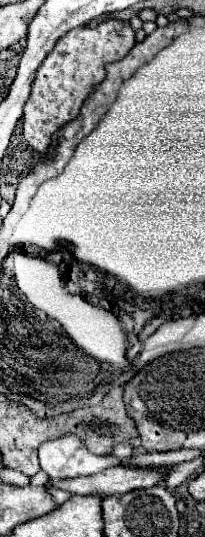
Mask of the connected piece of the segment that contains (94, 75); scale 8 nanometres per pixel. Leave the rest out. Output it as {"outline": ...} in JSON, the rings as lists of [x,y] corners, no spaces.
{"outline":[[[108,19],[98,27],[72,29],[56,41],[54,49],[38,67],[30,97],[24,103],[22,135],[34,151],[46,153],[52,133],[58,131],[68,121],[76,119],[84,99],[92,93],[92,87],[104,81],[106,77],[104,65],[120,61],[134,47],[134,43],[136,43],[134,29],[130,27],[128,21],[118,21],[118,19]]]}

